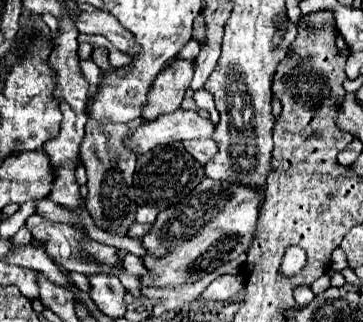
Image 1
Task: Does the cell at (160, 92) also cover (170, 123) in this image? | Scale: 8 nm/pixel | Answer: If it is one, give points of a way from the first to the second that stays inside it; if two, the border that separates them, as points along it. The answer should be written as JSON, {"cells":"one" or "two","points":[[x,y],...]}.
{"cells":"two","points":[[138,123],[145,125],[149,122],[154,122],[159,116],[172,114],[180,109]]}

